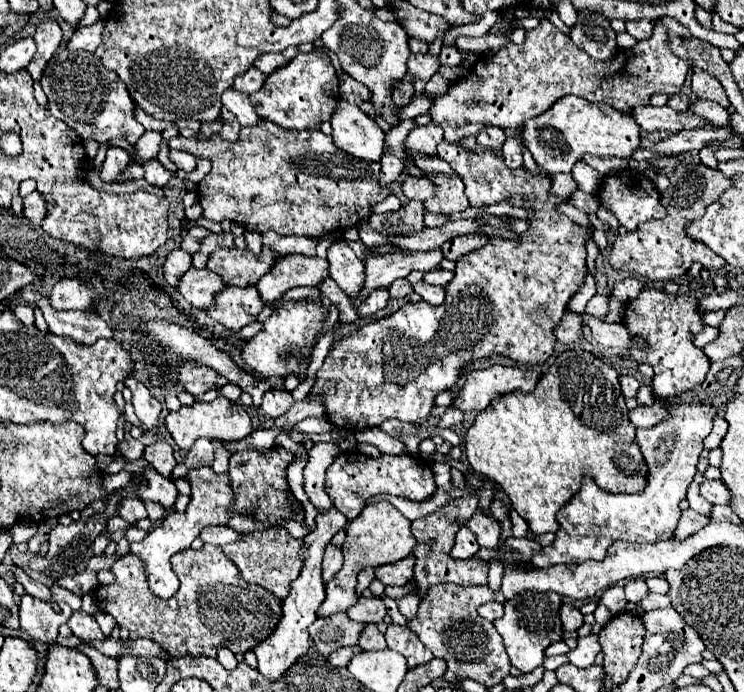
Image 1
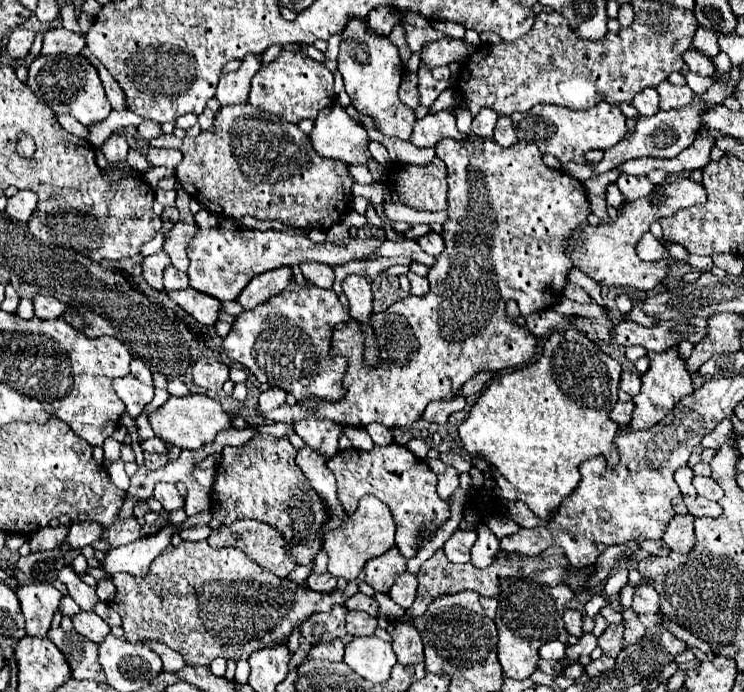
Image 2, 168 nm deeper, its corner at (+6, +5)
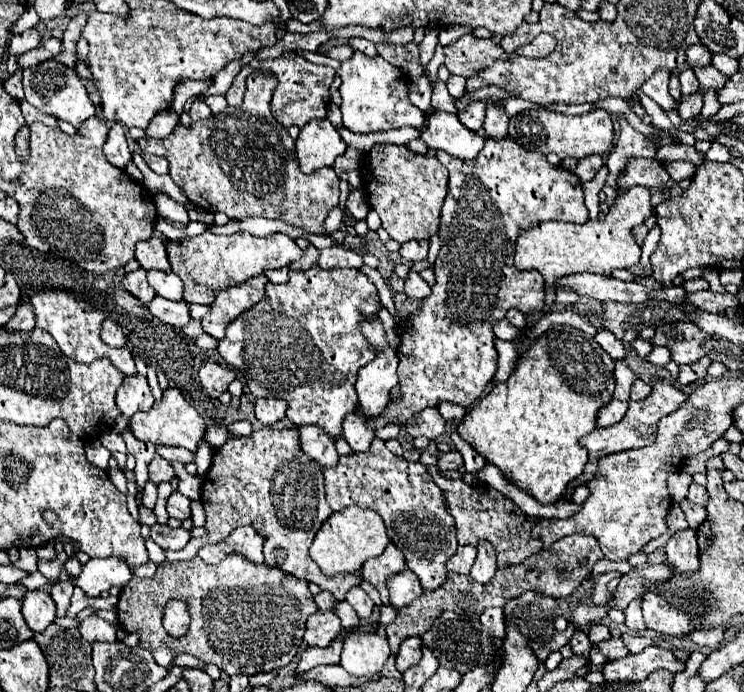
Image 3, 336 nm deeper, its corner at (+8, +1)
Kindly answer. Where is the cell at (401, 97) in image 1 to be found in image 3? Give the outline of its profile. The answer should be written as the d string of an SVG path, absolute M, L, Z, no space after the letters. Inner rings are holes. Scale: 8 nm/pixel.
M426 75L412 77L408 81L408 99L412 105L416 105L420 111L430 111L430 97L432 97L432 87Z

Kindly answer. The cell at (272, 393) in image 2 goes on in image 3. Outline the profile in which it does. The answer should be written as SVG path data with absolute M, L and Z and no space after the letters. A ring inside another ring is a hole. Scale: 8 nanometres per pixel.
M264 397L264 399L256 399L254 411L256 411L258 421L262 421L264 425L272 425L272 423L276 423L278 419L284 417L284 413L286 413L286 403L284 403L284 399Z

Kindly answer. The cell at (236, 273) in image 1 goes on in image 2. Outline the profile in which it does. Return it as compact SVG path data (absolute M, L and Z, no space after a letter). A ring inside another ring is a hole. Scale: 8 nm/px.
M200 229L198 235L190 241L190 247L186 253L190 255L190 267L188 267L188 277L190 277L190 287L196 291L202 291L222 303L234 301L240 291L246 287L246 283L270 269L278 267L290 267L290 265L300 265L304 261L318 261L326 265L344 265L354 259L366 259L370 253L376 253L384 239L380 237L352 237L348 245L332 245L328 241L324 243L314 243L306 235L298 233L288 233L288 231L256 231L256 229Z

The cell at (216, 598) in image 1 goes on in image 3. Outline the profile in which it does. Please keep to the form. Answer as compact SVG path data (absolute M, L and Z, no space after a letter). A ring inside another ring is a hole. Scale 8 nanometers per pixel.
M228 555L222 563L218 565L208 565L200 557L188 559L188 561L164 561L158 565L158 571L150 579L142 577L132 577L120 591L118 605L116 605L116 615L126 633L134 633L140 639L140 647L148 649L156 663L162 667L170 667L172 661L182 655L194 655L196 659L204 663L214 663L224 673L228 675L254 675L270 669L278 669L288 665L294 655L298 653L298 647L302 645L302 635L306 629L306 619L316 613L318 607L312 599L312 593L308 591L308 583L300 581L278 567L268 567L268 565L256 565L244 559L242 555ZM170 599L184 601L188 605L190 613L190 629L182 637L172 637L164 627L162 627L162 615L164 607L168 605Z

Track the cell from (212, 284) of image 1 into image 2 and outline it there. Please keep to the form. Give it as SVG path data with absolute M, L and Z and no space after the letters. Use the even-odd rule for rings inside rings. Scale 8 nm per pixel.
M172 265L166 267L164 271L164 289L174 291L174 289L186 289L188 287L188 275L174 269Z

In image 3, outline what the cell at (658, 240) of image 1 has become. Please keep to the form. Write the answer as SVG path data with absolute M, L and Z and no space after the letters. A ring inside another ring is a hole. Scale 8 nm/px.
M632 187L616 197L614 205L610 207L604 219L594 219L584 225L546 221L520 233L520 239L516 243L514 263L520 269L538 269L542 273L546 281L544 285L546 307L555 302L554 283L558 277L574 273L598 273L610 277L614 269L630 269L632 265L638 263L640 245L634 241L632 229L636 225L642 225L652 215L650 195L652 195L650 189L646 187Z

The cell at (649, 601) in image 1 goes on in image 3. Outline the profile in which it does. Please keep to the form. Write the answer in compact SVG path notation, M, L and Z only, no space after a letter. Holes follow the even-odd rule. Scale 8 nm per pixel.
M634 599L626 611L626 625L632 629L632 631L644 631L646 625L644 625L644 619L642 619L642 599Z

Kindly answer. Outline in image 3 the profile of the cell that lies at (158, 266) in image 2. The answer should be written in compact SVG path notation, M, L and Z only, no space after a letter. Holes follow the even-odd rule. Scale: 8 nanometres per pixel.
M144 269L126 273L126 277L124 277L124 289L130 291L134 297L138 297L142 303L150 303L156 297L156 293L152 291L150 283L146 281L146 271Z

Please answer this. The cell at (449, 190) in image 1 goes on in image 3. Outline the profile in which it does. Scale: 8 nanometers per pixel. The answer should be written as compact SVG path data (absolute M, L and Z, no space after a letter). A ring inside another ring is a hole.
M374 145L366 157L362 181L368 203L380 215L382 227L394 241L428 241L438 231L440 209L448 193L448 169L436 157L410 153L406 145Z

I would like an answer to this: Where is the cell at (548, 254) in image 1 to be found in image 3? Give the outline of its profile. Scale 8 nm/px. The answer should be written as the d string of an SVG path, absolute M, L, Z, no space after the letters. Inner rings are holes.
M512 137L504 141L486 139L484 149L472 161L456 159L454 155L448 155L444 151L438 151L436 157L450 171L448 195L442 205L442 221L438 229L442 249L434 263L436 283L432 287L432 295L426 297L420 303L420 309L408 317L410 327L400 329L400 397L390 399L380 415L366 419L368 427L372 429L380 429L390 423L406 425L410 417L418 415L426 407L438 407L446 401L460 407L472 407L496 375L498 353L494 347L494 323L504 319L510 307L516 307L522 313L542 311L544 307L542 275L538 271L520 271L514 267L514 247L520 231L526 231L542 221L572 221L580 225L588 221L588 209L584 205L580 179L572 171L550 165L546 161L546 155L526 151Z

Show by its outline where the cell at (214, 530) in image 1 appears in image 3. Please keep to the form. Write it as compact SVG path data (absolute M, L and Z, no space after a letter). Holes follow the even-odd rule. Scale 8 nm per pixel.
M154 525L150 527L150 537L162 547L162 549L172 549L172 551L180 551L186 547L186 543L190 541L190 531L186 529L172 529L168 525Z

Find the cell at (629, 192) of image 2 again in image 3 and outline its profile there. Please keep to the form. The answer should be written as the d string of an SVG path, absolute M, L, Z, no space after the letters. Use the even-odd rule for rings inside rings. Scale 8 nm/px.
M636 157L630 159L622 177L618 179L618 189L626 191L636 185L644 185L648 189L658 189L668 183L668 175L664 171L662 163L656 163L654 159L644 159Z

